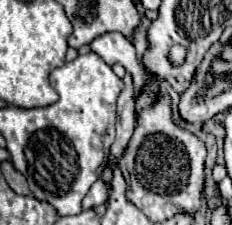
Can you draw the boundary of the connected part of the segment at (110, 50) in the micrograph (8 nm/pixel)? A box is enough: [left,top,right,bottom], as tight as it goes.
[90,33,150,95]

